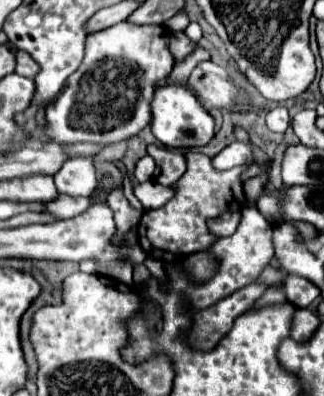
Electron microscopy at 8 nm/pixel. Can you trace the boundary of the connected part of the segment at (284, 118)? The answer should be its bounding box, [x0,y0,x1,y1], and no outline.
[267,106,291,132]

